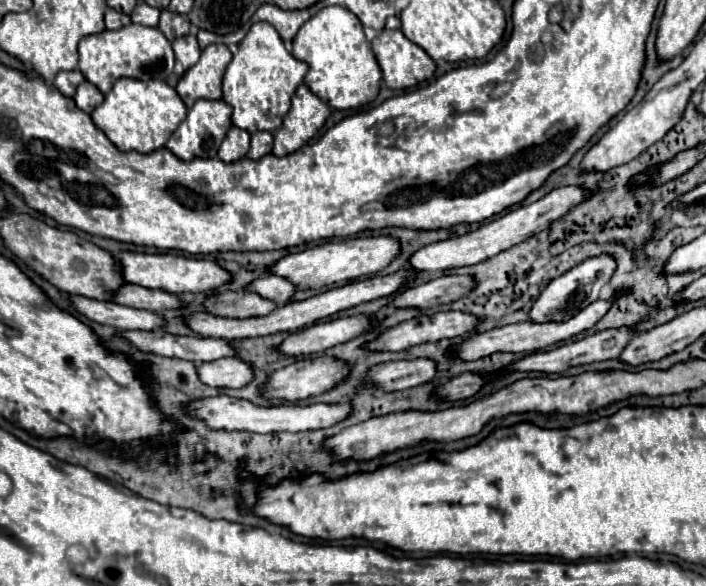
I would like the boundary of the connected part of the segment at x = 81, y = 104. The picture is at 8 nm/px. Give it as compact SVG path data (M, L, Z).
M82 82L82 84L76 88L74 102L76 102L76 106L78 106L82 112L86 112L86 114L90 114L102 100L104 100L104 94L102 94L94 84L90 84L90 82Z

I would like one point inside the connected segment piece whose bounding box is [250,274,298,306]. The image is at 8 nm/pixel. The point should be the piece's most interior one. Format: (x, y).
(278, 289)

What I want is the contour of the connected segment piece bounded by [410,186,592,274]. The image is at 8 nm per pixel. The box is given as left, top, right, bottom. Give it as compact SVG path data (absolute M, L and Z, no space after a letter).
M562 186L562 188L554 188L550 190L544 198L536 200L534 204L528 204L528 206L520 206L488 224L482 224L478 230L474 232L468 232L464 236L454 236L454 238L448 238L448 240L442 240L442 242L434 242L434 244L428 244L424 248L420 248L412 258L410 258L410 266L418 272L442 272L442 270L448 270L448 268L458 268L458 266L468 266L468 264L476 264L476 262L482 262L514 244L520 244L524 242L526 238L538 234L540 230L548 228L552 222L560 220L564 214L568 214L572 208L576 208L580 202L588 200L592 196L592 192L588 188L582 188L582 186Z

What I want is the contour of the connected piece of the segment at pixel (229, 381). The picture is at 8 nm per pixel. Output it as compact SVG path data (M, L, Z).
M220 358L198 366L200 380L218 388L244 388L254 380L254 366L240 358Z

